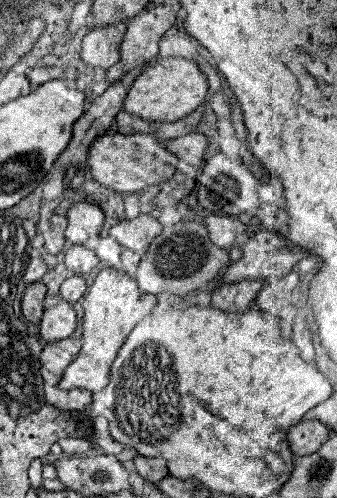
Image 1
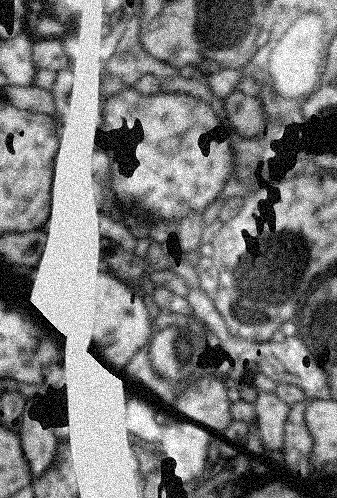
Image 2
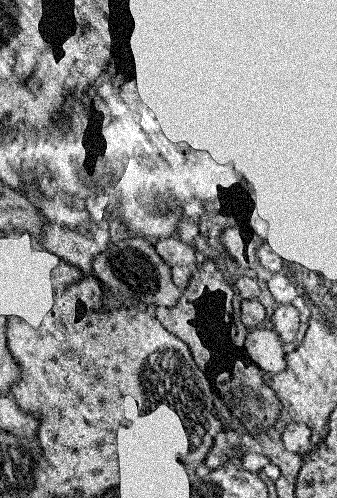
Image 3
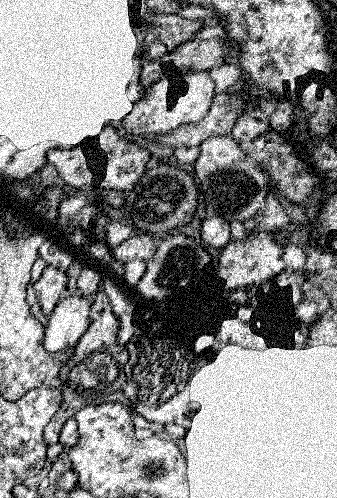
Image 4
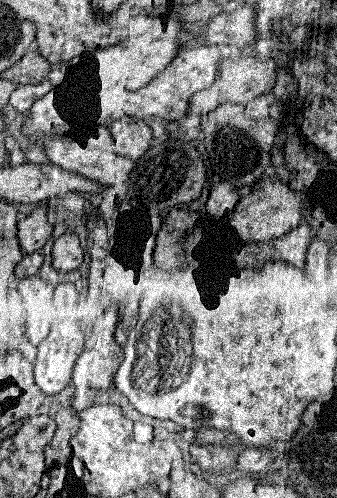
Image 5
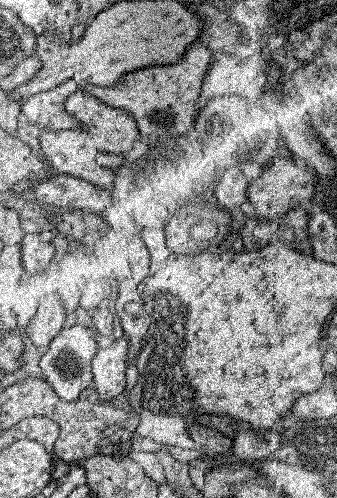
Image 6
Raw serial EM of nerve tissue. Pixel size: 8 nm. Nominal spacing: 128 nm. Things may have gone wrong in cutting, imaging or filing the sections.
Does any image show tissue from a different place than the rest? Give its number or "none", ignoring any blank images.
2

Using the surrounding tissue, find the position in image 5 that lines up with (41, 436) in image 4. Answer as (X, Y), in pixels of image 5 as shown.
(37, 463)

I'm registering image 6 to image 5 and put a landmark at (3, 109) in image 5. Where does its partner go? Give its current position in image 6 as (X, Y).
(10, 118)

